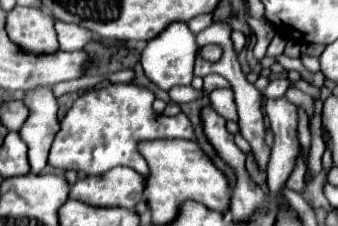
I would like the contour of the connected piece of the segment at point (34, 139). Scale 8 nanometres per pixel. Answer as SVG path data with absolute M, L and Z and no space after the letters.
M35 88L23 100L29 104L29 118L19 130L21 138L29 146L29 166L33 174L39 174L47 166L47 154L55 134L59 132L57 120L57 100L51 88Z

